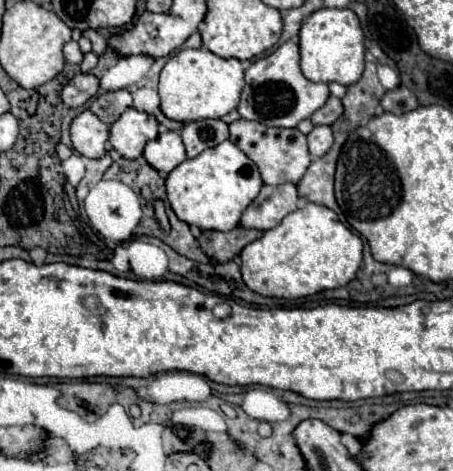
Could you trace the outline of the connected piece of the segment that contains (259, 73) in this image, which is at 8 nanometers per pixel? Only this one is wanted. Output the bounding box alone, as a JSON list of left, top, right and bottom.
[237,39,329,127]

